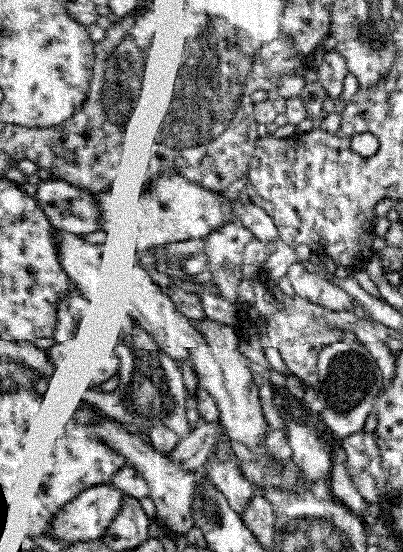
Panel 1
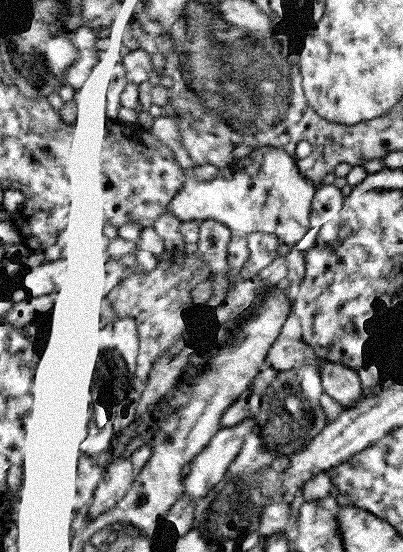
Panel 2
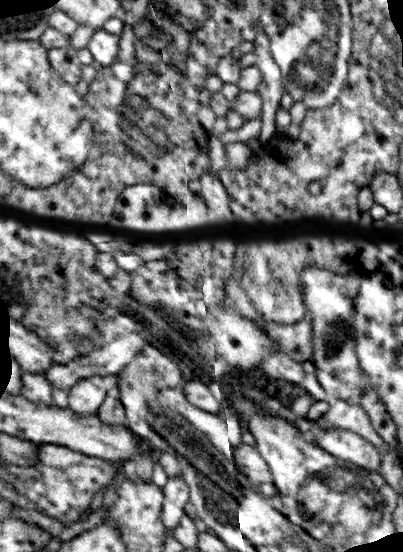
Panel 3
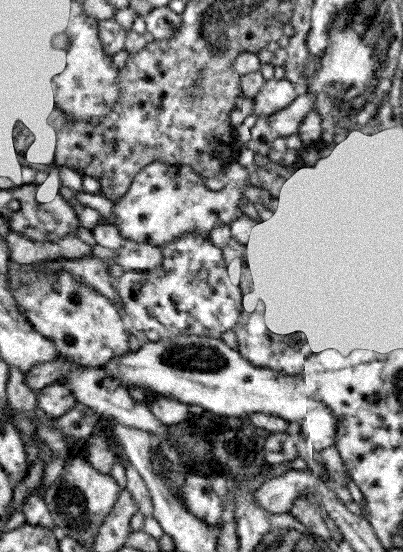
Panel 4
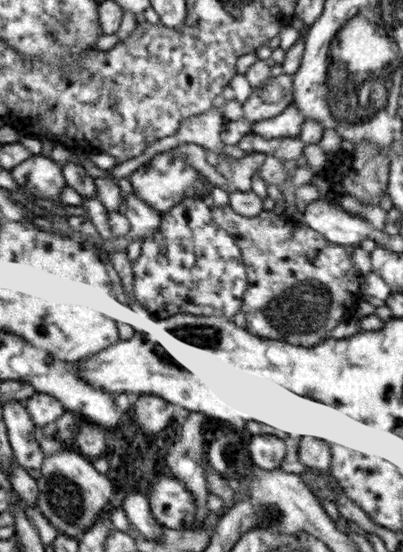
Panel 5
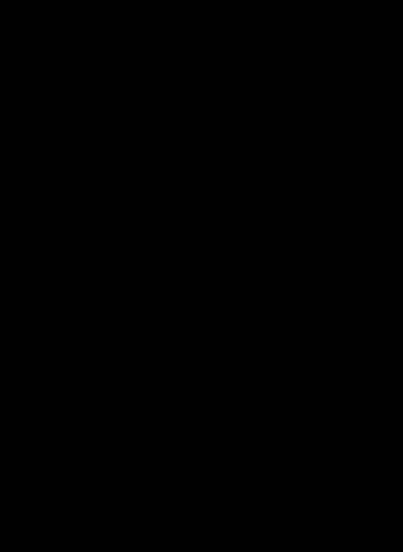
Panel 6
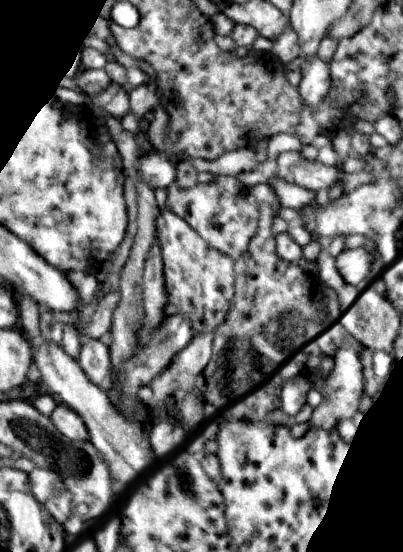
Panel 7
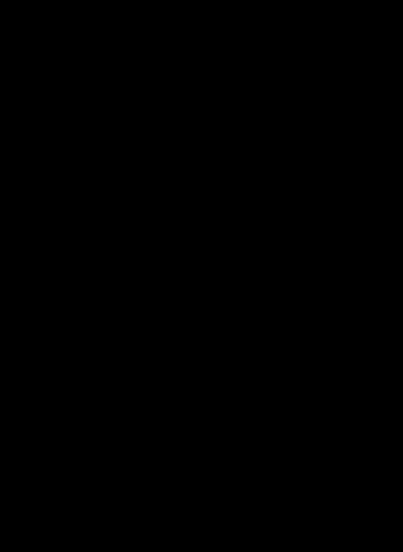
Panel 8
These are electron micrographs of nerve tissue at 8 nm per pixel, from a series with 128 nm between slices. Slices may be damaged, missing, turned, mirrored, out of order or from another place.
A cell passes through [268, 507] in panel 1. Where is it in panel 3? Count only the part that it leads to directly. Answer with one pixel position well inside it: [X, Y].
[253, 465]

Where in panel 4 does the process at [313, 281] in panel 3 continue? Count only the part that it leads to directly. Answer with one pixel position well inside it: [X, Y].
[314, 423]

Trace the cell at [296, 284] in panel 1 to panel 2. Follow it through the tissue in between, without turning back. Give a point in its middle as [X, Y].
[48, 278]

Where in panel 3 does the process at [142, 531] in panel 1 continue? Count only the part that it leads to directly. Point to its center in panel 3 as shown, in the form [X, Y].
[139, 513]

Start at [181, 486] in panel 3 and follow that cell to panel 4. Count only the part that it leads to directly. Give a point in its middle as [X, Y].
[118, 528]

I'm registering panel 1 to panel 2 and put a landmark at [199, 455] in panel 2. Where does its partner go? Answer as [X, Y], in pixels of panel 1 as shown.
[232, 446]

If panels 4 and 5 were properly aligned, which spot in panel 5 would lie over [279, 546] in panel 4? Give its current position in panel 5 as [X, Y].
[270, 550]

